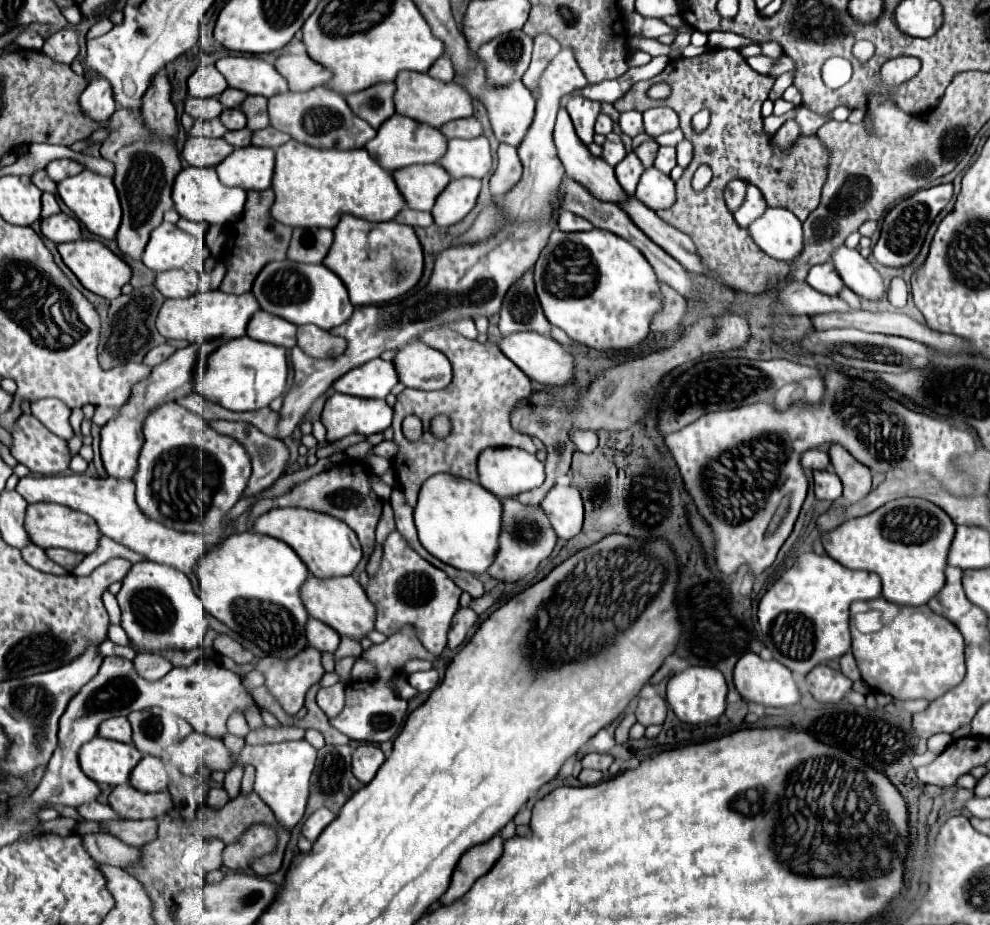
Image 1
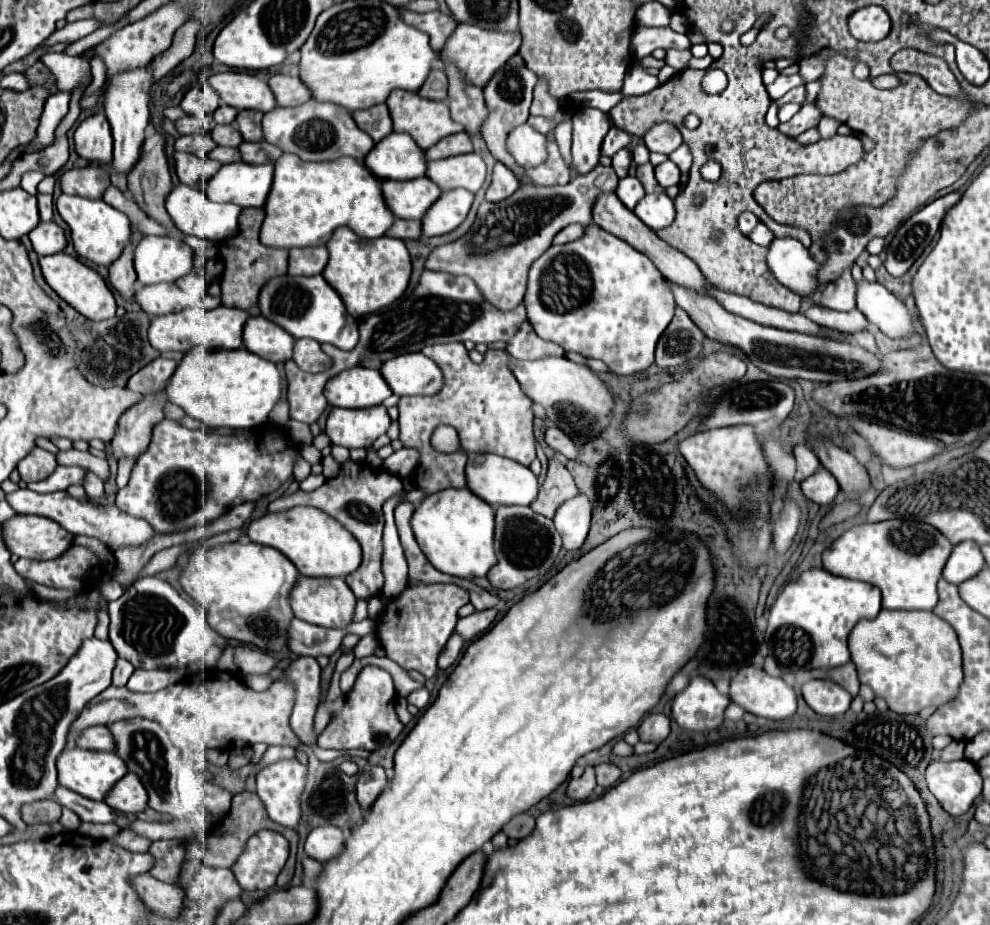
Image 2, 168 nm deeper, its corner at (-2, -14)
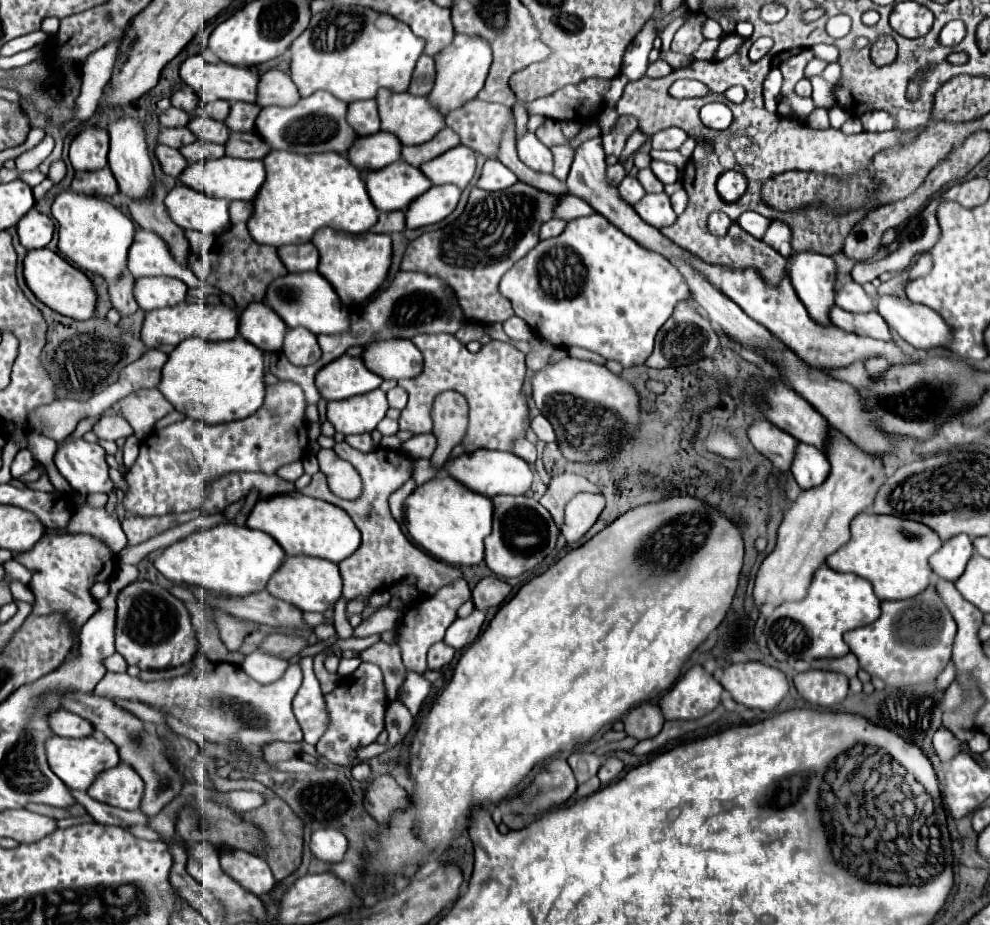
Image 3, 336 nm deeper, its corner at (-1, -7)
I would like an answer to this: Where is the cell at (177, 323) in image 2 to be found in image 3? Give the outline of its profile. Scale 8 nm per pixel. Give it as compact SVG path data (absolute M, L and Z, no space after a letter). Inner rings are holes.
M178 303L174 307L154 309L144 315L140 339L146 347L154 349L160 345L178 345L188 337L200 337L204 341L226 341L234 339L238 333L238 315L226 305L206 305L206 303Z

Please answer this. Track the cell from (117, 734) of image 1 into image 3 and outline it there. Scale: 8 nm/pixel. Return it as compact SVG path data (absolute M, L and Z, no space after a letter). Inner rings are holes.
M64 709L54 711L54 715L48 719L48 723L50 723L52 733L60 735L60 737L88 737L94 733L94 727L86 719L74 715L70 711L64 711Z

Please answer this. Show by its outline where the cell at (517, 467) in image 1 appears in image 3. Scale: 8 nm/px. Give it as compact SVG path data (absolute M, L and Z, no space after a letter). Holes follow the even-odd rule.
M478 449L474 453L464 453L460 457L448 459L444 469L460 481L464 487L482 493L486 497L494 495L524 495L530 489L532 483L532 471L526 461L516 457L514 453L508 451L490 451L490 449Z

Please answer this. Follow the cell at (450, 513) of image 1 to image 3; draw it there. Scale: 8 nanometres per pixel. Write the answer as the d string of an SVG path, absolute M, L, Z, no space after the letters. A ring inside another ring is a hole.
M448 475L434 477L406 497L404 525L414 543L432 557L450 565L476 565L484 559L484 537L492 529L492 501Z

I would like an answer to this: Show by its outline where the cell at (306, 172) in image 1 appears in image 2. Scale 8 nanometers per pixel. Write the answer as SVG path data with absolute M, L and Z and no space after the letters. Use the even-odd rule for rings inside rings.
M283 154L275 162L275 178L265 202L261 242L273 248L303 248L327 244L339 226L351 228L361 238L379 238L395 222L387 208L381 180L355 158L331 162L303 162L295 154Z

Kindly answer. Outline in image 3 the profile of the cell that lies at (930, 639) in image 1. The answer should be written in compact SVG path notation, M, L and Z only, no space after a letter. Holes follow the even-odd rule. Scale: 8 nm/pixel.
M934 585L922 595L904 601L882 601L882 615L864 627L844 635L850 651L858 657L860 667L870 675L880 677L890 687L908 687L934 681L946 667L952 655L956 621L942 603Z

